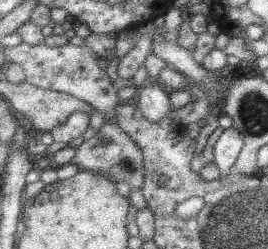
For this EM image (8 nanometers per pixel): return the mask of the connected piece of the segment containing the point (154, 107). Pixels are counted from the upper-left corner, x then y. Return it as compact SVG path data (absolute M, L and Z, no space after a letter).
M143 85L140 89L139 109L145 119L161 121L172 110L168 89L159 85Z

